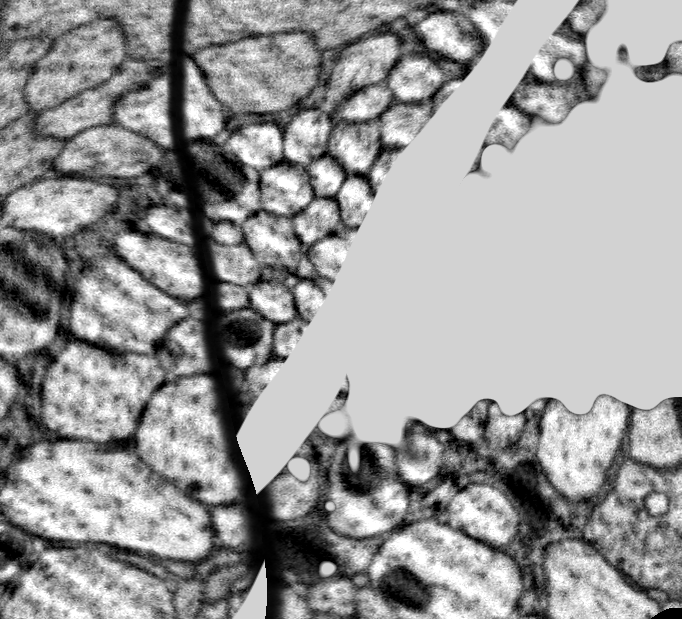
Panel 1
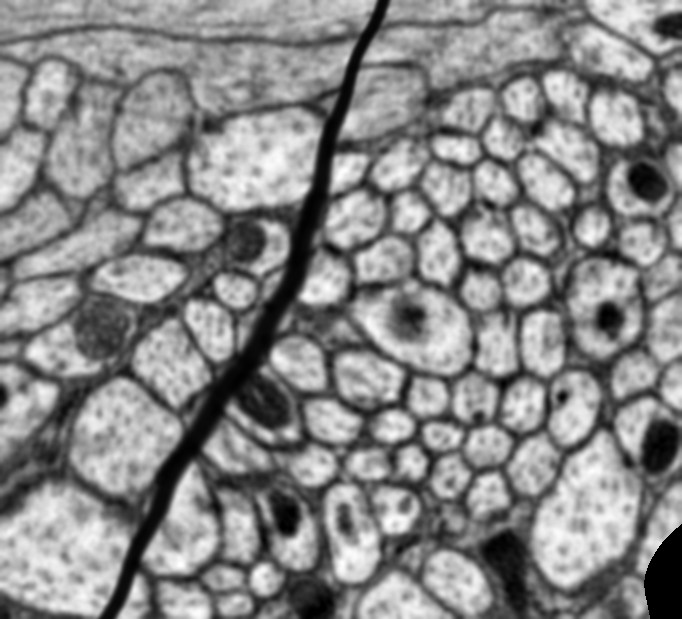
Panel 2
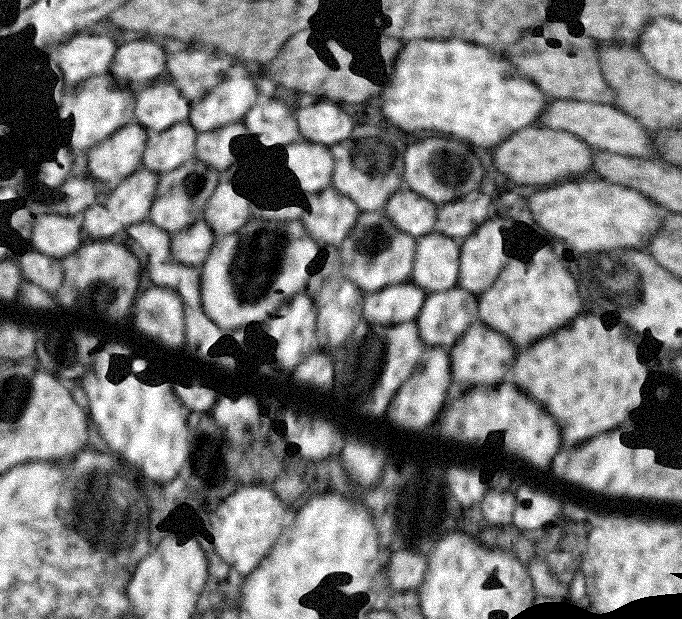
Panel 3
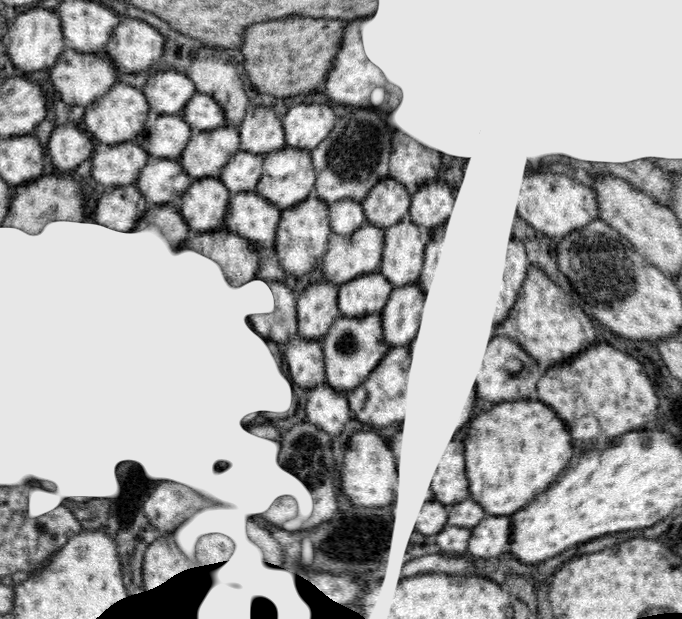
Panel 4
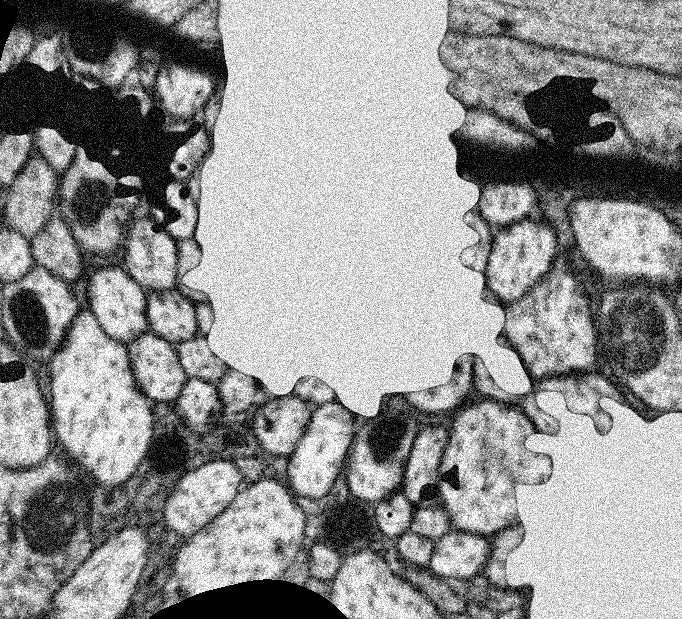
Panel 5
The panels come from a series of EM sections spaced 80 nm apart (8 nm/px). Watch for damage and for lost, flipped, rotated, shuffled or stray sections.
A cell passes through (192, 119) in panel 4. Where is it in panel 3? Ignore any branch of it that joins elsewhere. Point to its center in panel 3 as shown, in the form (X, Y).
(234, 98)

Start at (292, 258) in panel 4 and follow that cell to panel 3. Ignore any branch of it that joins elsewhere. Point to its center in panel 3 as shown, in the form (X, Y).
(328, 218)

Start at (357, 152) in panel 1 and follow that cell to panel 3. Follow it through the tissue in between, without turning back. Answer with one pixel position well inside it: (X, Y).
(221, 148)

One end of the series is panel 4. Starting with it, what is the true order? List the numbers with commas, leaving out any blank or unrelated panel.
4, 1, 2, 5, 3

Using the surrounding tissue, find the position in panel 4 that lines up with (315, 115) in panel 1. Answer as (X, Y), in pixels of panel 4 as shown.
(255, 108)

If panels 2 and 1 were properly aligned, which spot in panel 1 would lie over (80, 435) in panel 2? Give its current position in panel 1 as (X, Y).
(51, 406)

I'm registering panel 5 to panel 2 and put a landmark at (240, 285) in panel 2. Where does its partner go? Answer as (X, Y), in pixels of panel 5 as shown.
(498, 197)

